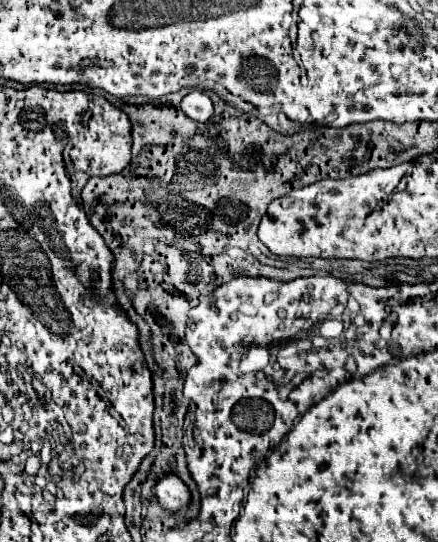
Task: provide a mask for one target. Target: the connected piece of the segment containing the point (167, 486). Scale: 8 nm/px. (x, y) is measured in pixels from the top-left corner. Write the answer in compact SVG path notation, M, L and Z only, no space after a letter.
M176 475L162 477L156 483L154 493L158 497L158 503L168 511L180 511L190 503L190 491Z

